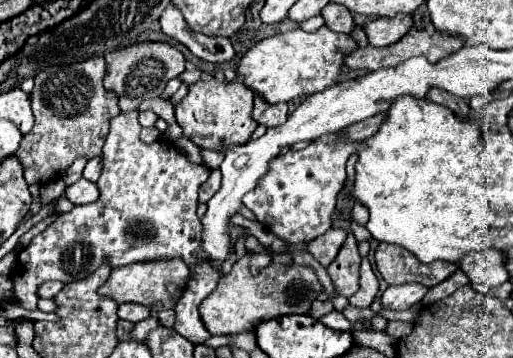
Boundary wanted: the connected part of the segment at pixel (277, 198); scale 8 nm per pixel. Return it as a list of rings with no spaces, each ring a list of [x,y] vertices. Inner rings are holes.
[[[337,133],[319,137],[315,141],[311,141],[305,149],[299,151],[285,151],[279,153],[277,157],[271,159],[269,163],[269,171],[265,177],[259,179],[257,187],[253,191],[249,191],[247,195],[243,195],[243,205],[247,209],[253,211],[255,219],[267,229],[271,231],[275,237],[279,237],[281,241],[285,241],[287,245],[297,245],[297,243],[309,243],[313,239],[317,239],[319,235],[323,235],[329,227],[331,227],[331,213],[335,209],[337,203],[337,195],[345,185],[345,163],[349,159],[349,155],[357,153],[359,143],[343,143]]]

